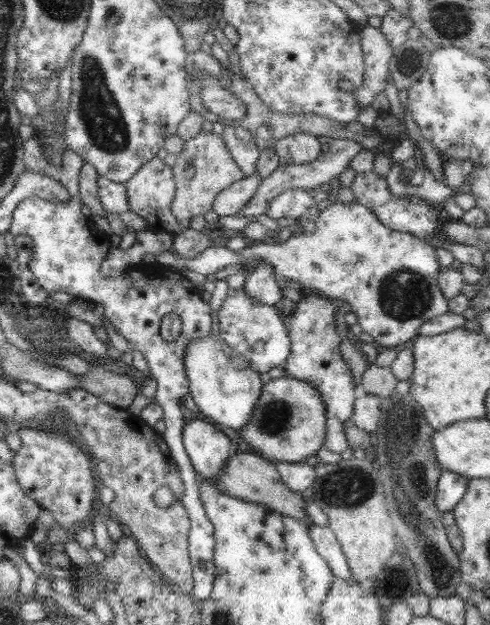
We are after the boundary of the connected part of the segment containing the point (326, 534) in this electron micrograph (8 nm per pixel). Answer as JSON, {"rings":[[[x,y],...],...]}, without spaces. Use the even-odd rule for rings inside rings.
{"rings":[[[309,525],[309,535],[313,539],[315,549],[327,561],[334,576],[343,580],[354,580],[353,573],[347,564],[347,558],[341,550],[341,543],[336,539],[333,531],[329,527]]]}

